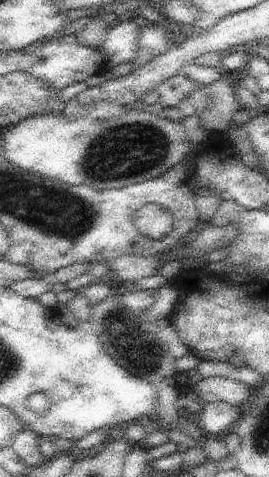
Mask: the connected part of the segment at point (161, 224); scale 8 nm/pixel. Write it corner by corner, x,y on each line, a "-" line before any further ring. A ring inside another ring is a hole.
152,202
137,211
135,224
144,237
162,240
173,230
175,221
170,210

